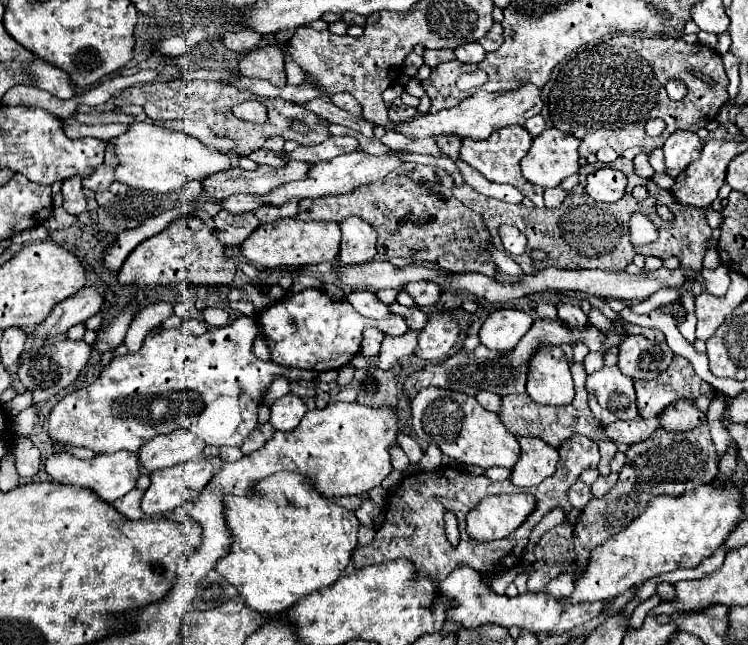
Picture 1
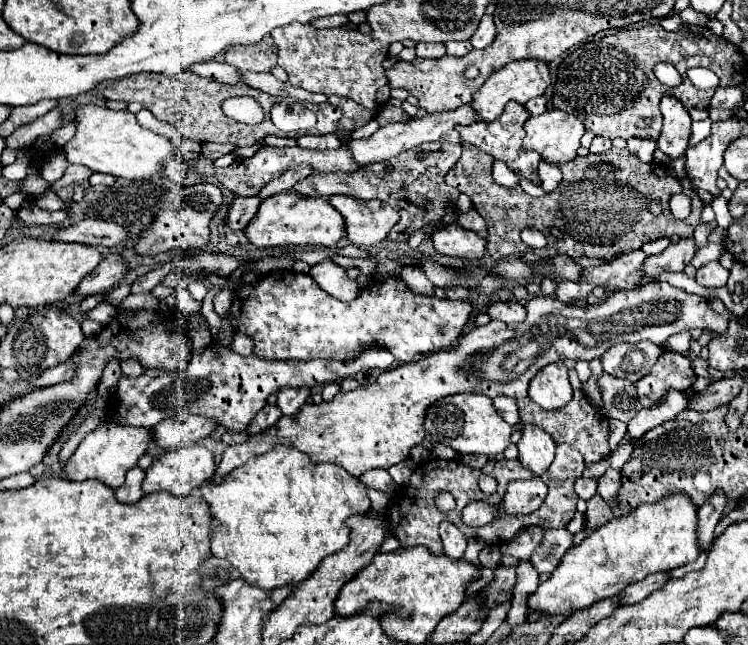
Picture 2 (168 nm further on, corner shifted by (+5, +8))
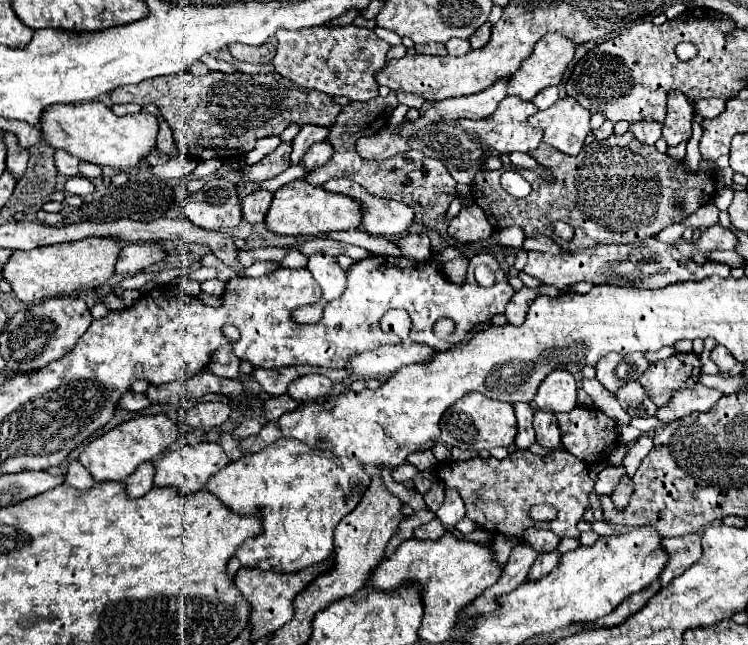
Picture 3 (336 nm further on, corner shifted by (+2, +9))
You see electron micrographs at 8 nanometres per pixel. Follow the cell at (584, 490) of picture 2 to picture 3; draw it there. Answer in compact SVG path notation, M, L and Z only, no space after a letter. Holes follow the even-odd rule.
M608 466L602 472L598 472L596 484L594 484L594 492L596 494L610 494L616 484L620 482L620 478L626 476L626 470L622 466Z

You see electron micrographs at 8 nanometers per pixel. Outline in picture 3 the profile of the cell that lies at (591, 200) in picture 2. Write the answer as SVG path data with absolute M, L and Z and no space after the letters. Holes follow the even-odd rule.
M630 130L624 134L614 132L606 140L586 144L578 156L566 156L542 142L532 152L532 158L554 176L554 182L542 180L532 170L510 166L532 184L532 192L526 198L514 198L500 186L504 168L494 172L480 168L472 184L472 198L484 208L488 222L496 230L520 226L524 234L546 234L568 250L592 244L630 244L656 236L666 226L682 222L696 212L704 196L714 196L716 192L716 176L712 176L708 160L700 160L696 172L686 172L684 162L658 152L656 146L636 140ZM556 220L574 228L572 240L562 240L554 234L552 222Z

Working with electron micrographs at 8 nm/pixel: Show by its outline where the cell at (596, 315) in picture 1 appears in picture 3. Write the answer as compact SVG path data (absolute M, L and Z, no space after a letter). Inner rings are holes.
M658 238L636 240L634 244L594 244L590 248L576 248L576 250L562 248L562 252L556 256L548 252L536 252L536 250L528 254L528 264L524 268L528 276L538 278L542 284L552 284L552 270L558 270L558 278L556 278L558 288L564 288L576 282L618 284L618 286L632 286L632 288L640 288L640 286L662 288L672 282L702 280L712 274L718 274L722 278L730 276L730 266L720 262L696 264L690 258L682 258L674 244L660 242Z

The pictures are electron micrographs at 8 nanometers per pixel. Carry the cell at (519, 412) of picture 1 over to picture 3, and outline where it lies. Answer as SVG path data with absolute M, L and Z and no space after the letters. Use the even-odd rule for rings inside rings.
M574 408L566 414L556 414L564 448L586 464L606 460L616 448L616 422L600 410Z

